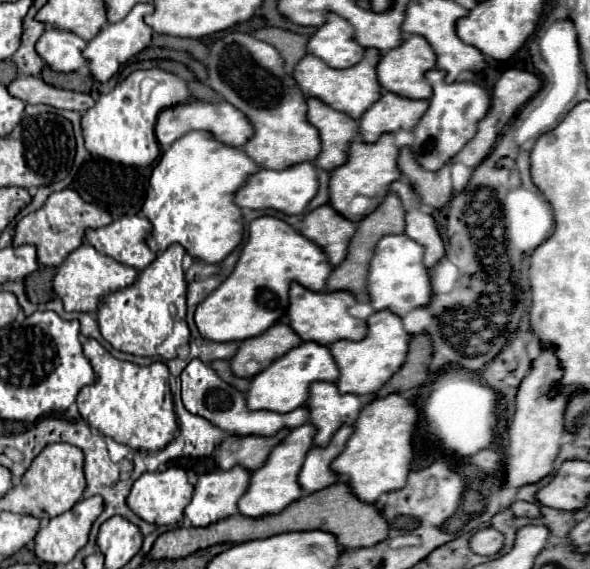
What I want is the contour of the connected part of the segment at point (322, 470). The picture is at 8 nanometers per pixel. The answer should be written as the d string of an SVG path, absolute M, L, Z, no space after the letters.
M341 426L335 436L331 438L329 446L319 448L313 446L303 462L303 468L299 472L299 486L303 488L303 492L311 494L317 490L323 490L327 486L333 486L339 478L337 474L331 472L331 462L343 452L343 446L347 444L347 438L351 436L351 426Z

